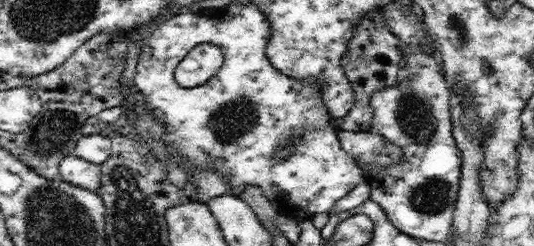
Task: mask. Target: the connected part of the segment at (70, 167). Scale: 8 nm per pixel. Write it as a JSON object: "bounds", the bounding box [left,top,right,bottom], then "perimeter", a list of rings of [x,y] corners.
{"bounds":[59,154,101,194],"perimeter":[[[68,154],[64,160],[61,160],[59,174],[61,178],[78,187],[93,191],[98,194],[101,186],[101,170],[99,164],[91,164],[87,160],[82,160],[77,155]]]}

